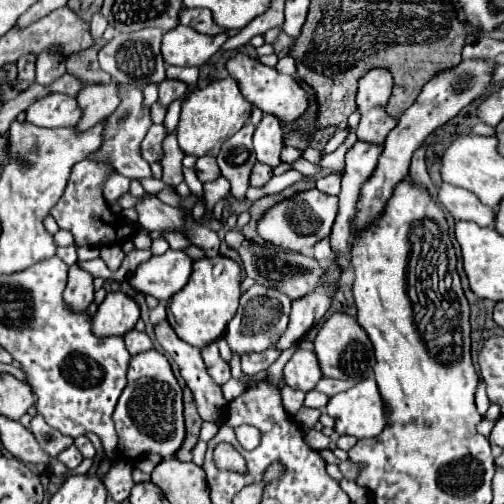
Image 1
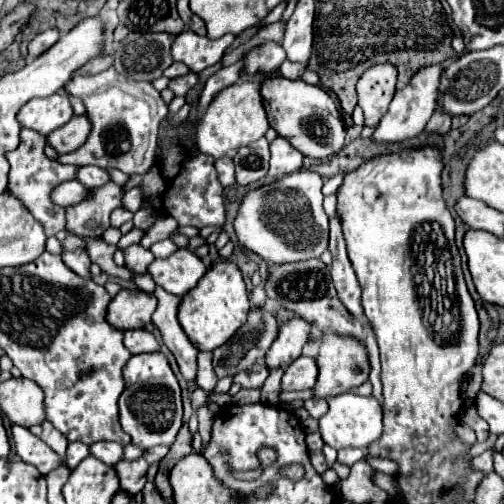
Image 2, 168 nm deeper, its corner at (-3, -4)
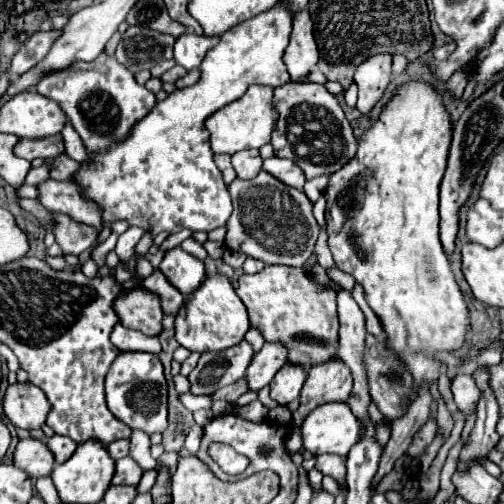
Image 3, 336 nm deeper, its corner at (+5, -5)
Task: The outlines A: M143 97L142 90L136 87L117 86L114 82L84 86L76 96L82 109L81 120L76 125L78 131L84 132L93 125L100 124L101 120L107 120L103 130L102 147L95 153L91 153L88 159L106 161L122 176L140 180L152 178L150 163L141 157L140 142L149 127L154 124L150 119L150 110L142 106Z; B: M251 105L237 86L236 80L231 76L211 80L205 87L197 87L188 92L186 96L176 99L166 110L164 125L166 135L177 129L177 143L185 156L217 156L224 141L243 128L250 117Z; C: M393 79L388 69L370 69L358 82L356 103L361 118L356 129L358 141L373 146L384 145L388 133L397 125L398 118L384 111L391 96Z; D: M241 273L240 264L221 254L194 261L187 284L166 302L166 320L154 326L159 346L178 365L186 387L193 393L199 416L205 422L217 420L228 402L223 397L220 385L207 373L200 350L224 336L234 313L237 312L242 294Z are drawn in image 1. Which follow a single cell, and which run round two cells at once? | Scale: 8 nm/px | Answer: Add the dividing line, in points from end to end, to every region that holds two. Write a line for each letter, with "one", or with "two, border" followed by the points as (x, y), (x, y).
A: two, border (118, 86), (118, 103), (107, 119)
B: two, border (184, 96), (179, 106), (177, 128)
C: one
D: two, border (166, 320), (172, 330), (184, 342), (197, 346), (200, 349)

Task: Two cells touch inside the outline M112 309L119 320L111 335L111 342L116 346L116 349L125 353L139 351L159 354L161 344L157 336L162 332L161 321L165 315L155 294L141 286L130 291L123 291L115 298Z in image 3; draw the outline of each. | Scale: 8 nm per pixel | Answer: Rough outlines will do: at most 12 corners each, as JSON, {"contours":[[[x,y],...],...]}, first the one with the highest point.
{"contours":[[[143,287],[123,291],[112,304],[119,323],[159,336],[165,316]],[[114,327],[111,342],[121,352],[159,354],[156,336]]]}

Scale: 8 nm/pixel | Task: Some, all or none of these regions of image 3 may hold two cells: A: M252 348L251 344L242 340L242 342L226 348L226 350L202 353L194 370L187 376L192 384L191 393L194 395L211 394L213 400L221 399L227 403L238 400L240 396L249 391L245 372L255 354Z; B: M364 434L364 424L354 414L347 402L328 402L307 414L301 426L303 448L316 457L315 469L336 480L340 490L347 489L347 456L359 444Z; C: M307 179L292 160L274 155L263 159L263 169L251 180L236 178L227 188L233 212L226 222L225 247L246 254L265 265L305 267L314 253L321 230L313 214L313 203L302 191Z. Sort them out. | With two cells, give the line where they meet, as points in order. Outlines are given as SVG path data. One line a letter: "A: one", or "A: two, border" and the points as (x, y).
A: two, border (244, 377), (221, 386), (213, 395)
B: two, border (315, 456), (329, 452), (346, 457)
C: two, border (263, 170), (268, 171), (288, 185), (295, 186), (301, 190)

